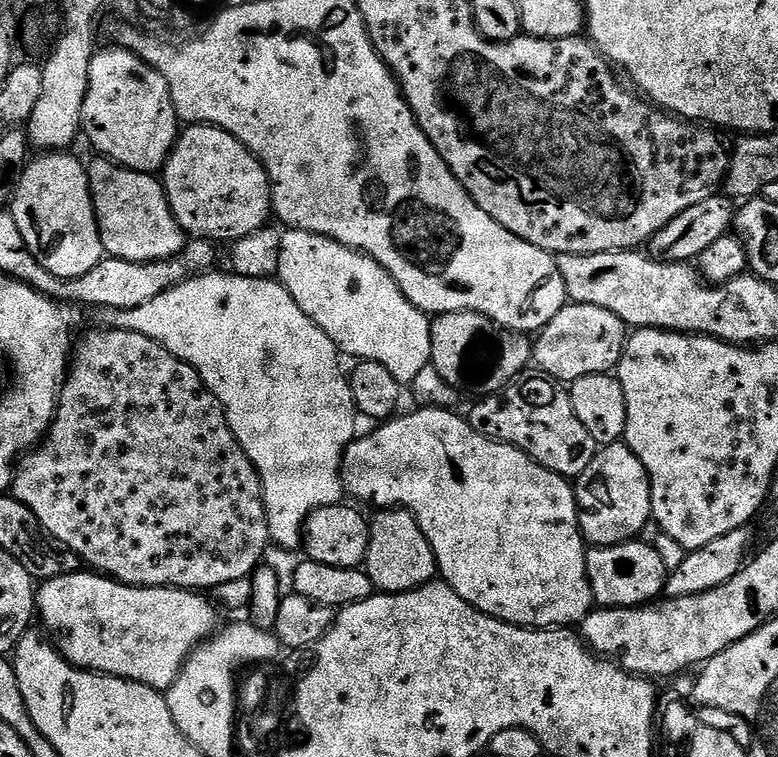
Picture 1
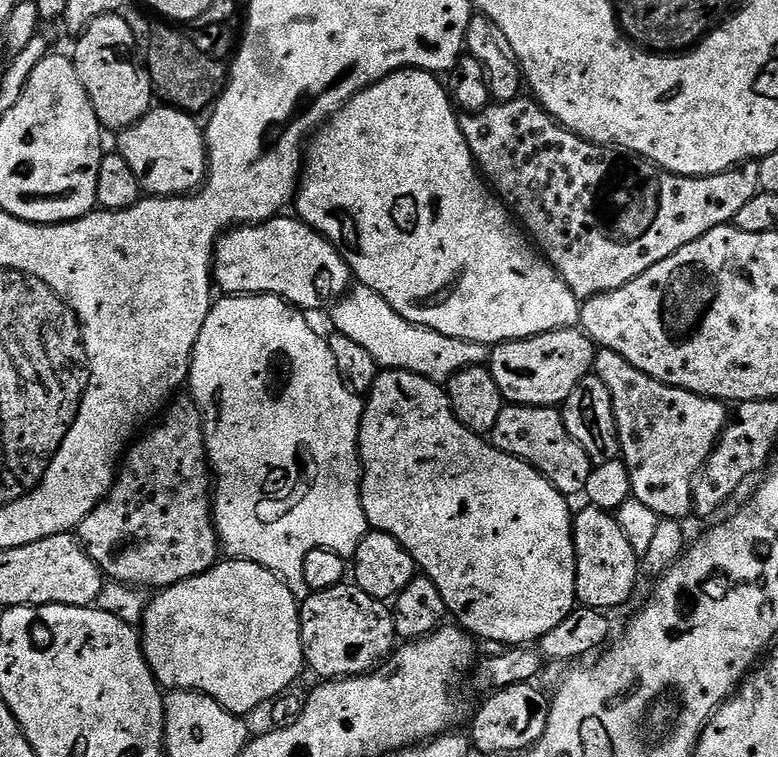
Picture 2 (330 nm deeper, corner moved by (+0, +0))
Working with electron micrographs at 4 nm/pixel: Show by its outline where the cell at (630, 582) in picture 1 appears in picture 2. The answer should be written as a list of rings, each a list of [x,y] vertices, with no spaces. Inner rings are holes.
[[[584,506],[581,512],[575,513],[572,521],[572,537],[576,551],[576,599],[585,608],[606,609],[620,607],[623,603],[632,600],[632,587],[637,582],[636,563],[638,557],[634,546],[622,534],[622,526],[618,526],[615,515],[604,512],[601,508]]]

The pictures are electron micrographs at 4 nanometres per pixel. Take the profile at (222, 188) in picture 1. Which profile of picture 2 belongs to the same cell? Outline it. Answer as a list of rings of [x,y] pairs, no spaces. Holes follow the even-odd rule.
[[[156,106],[152,111],[119,133],[118,154],[126,158],[134,178],[149,197],[187,196],[203,185],[208,175],[208,145],[203,127],[196,125],[197,117],[179,108]]]

